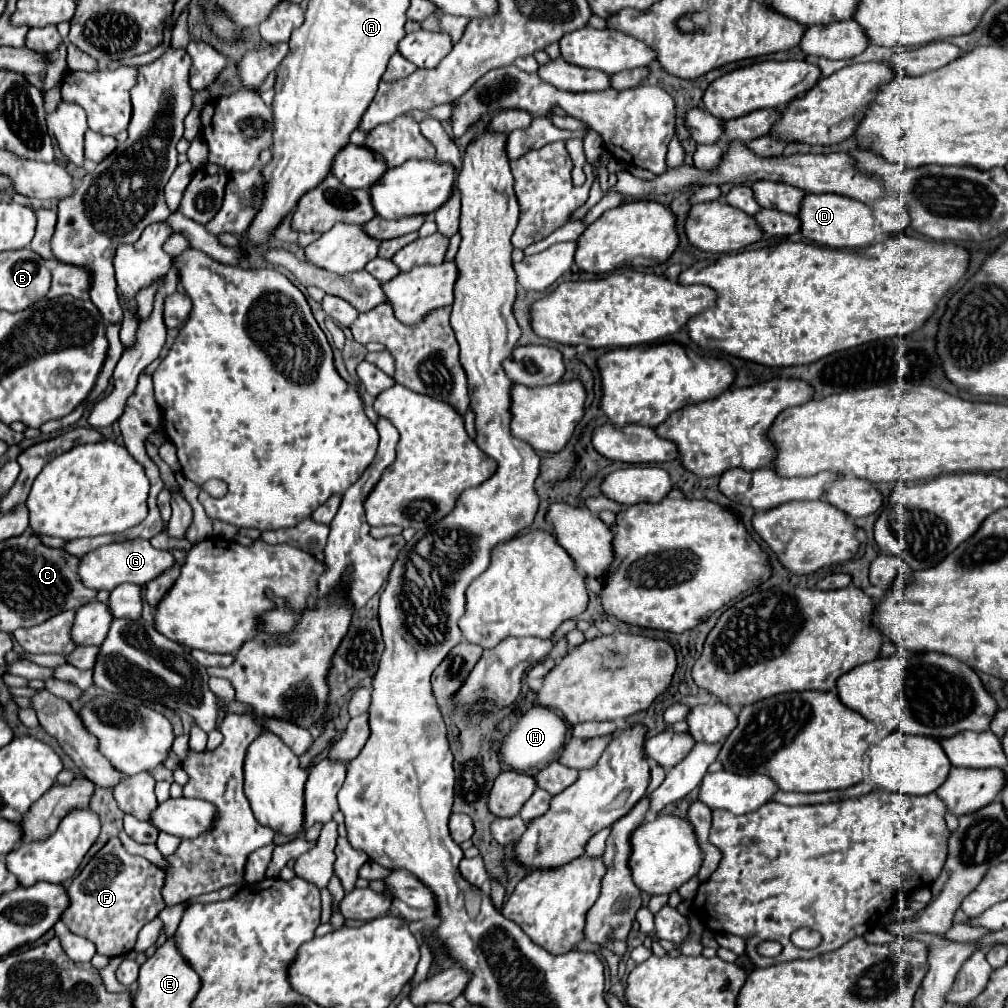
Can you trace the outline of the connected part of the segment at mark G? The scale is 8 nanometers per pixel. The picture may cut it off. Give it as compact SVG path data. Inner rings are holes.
M133 539L133 541L121 541L121 543L111 543L103 545L87 555L83 555L79 563L79 577L81 583L87 588L111 591L115 585L121 583L135 583L135 585L145 585L165 569L173 565L173 557L169 551L155 549L147 539Z

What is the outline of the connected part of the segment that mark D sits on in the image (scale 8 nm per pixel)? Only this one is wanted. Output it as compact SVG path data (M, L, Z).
M809 193L803 199L799 219L801 219L803 237L807 237L819 245L825 245L825 247L863 249L863 247L871 245L877 235L875 219L867 205L863 205L861 201L851 201L847 197L835 197L833 193L829 193L829 195Z

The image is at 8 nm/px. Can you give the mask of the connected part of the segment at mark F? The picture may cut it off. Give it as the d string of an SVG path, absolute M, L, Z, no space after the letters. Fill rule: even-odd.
M105 845L75 877L67 889L71 907L63 913L61 921L71 933L81 935L95 943L97 953L117 957L135 947L139 929L157 917L165 907L161 897L163 871L143 857L117 853L117 845Z

